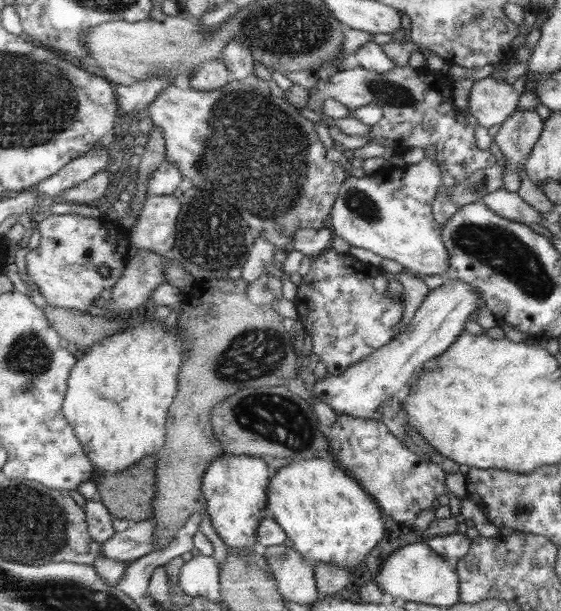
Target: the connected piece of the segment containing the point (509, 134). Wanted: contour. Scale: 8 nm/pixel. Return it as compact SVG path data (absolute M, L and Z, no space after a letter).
M514 110L500 124L494 145L504 156L502 167L502 189L516 192L520 186L520 168L523 168L532 146L542 134L542 121L535 111Z

